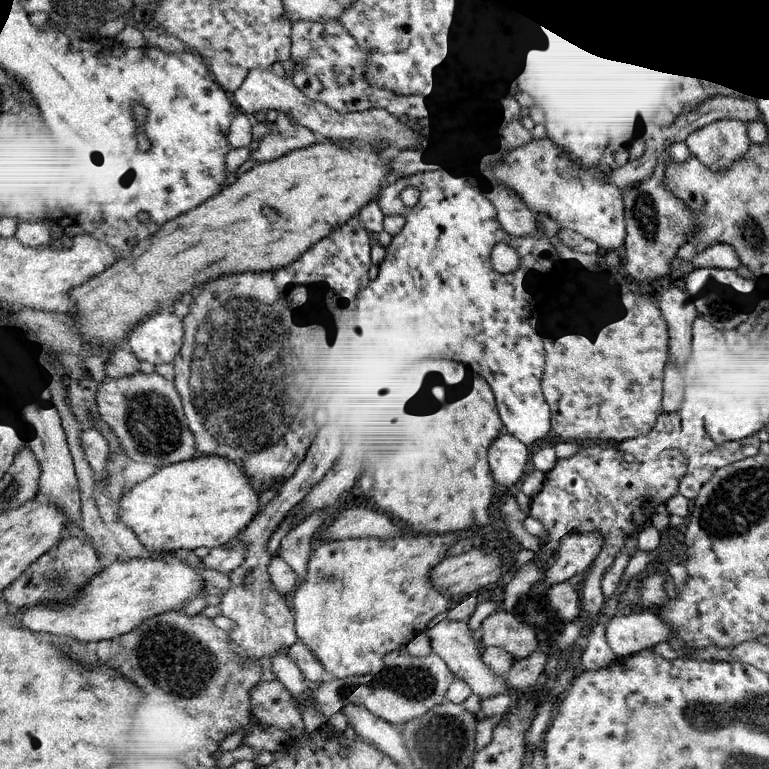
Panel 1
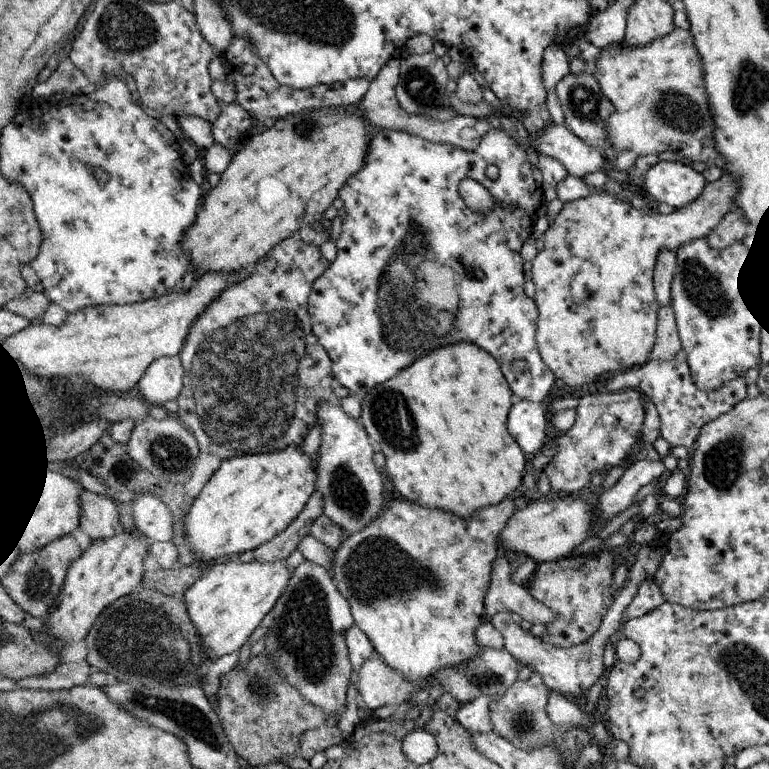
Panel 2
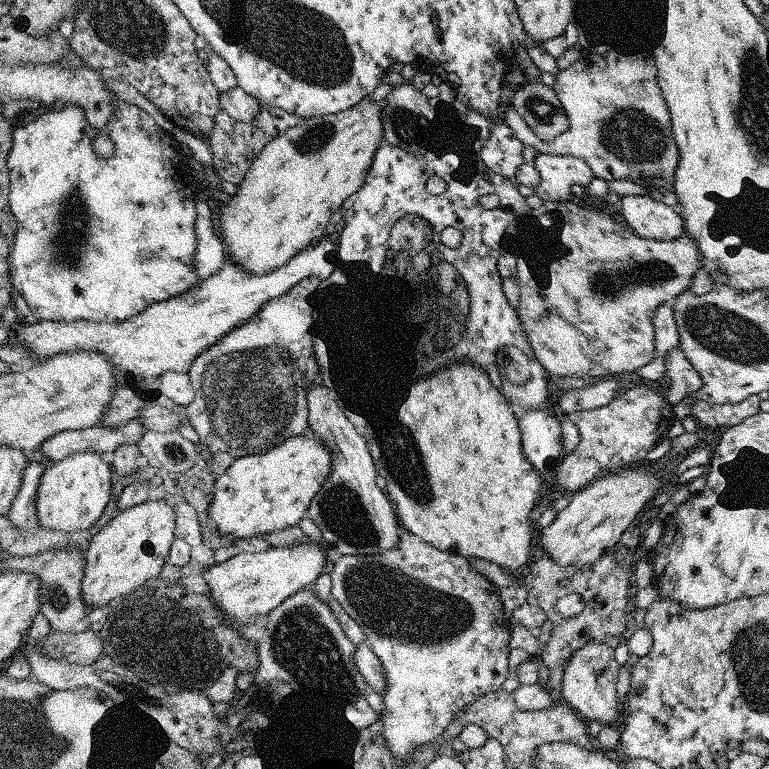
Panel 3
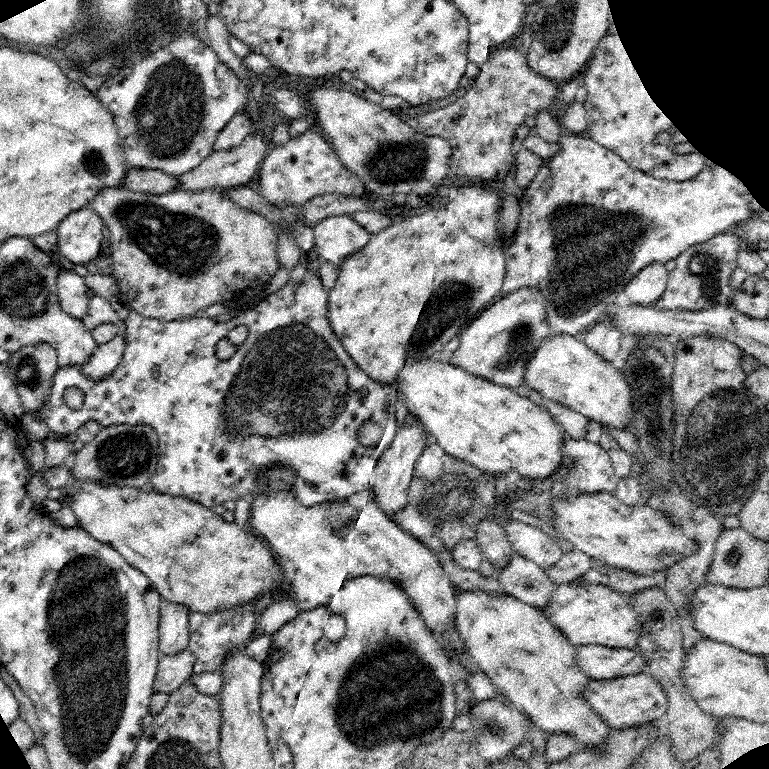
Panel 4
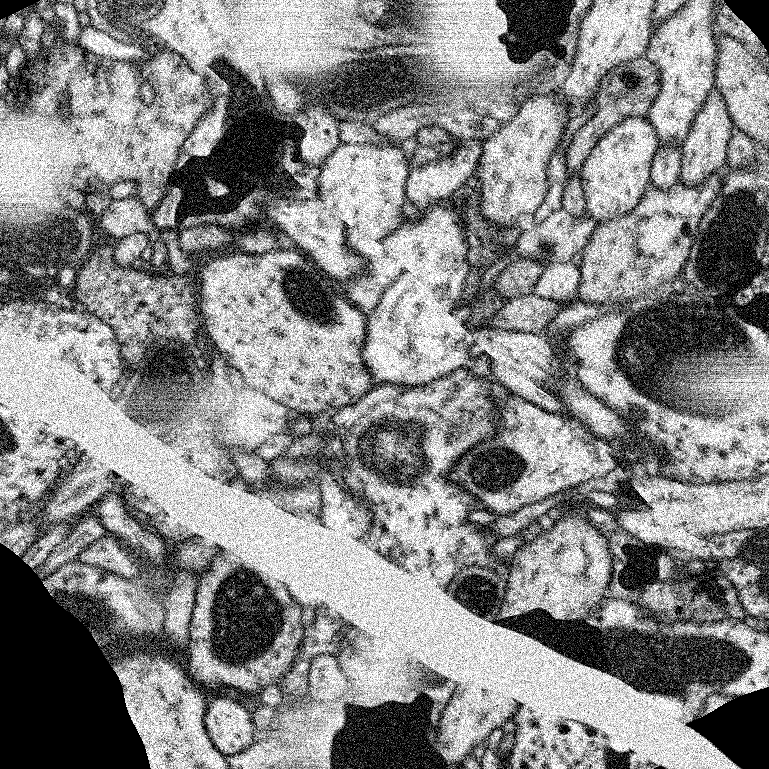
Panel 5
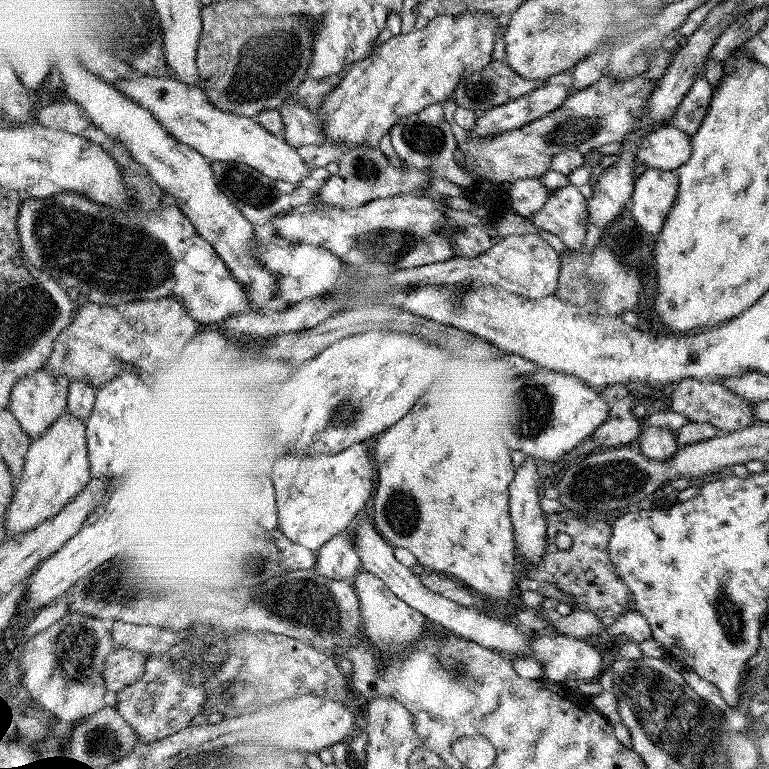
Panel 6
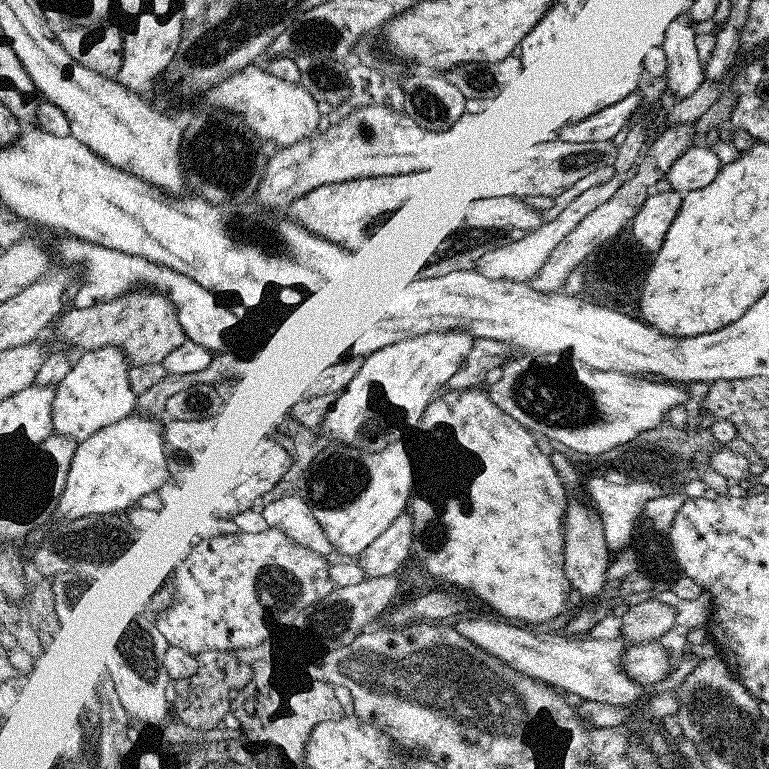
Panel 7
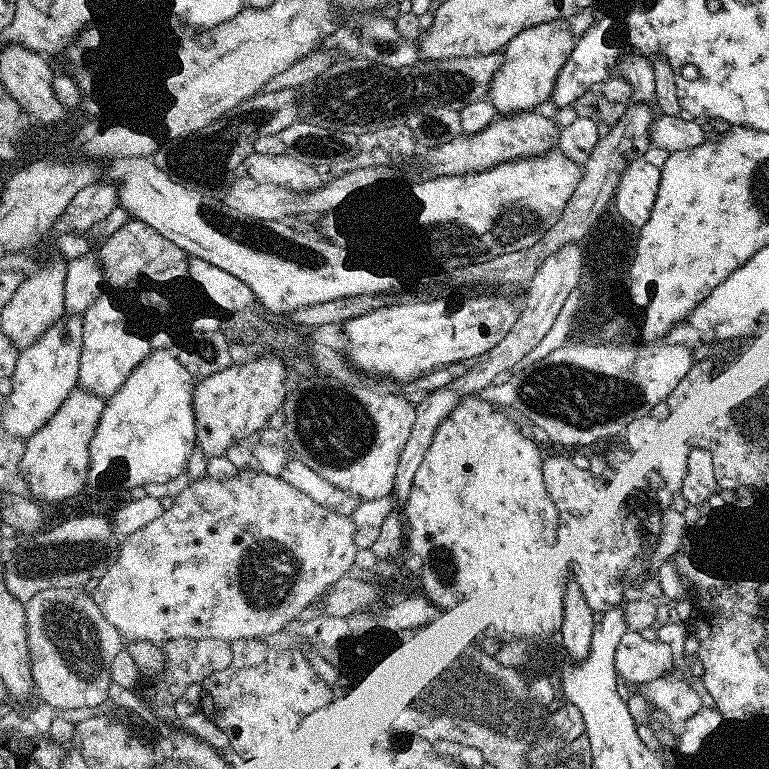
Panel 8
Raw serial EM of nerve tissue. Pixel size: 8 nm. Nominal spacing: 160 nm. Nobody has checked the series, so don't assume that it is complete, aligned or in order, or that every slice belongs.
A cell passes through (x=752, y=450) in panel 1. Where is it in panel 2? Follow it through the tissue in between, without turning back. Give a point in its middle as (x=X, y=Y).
(x=683, y=408)

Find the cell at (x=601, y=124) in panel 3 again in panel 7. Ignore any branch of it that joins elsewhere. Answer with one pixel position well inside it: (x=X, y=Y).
(x=546, y=169)

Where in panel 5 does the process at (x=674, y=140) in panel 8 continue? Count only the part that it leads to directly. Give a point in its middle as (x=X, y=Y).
(x=263, y=753)

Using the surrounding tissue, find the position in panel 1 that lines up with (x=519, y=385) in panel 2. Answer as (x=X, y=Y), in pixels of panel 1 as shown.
(x=514, y=423)

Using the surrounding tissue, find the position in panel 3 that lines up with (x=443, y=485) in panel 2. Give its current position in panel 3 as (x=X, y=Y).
(x=448, y=516)

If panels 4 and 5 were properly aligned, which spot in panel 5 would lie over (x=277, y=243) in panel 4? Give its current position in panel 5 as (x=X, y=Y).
(x=270, y=465)

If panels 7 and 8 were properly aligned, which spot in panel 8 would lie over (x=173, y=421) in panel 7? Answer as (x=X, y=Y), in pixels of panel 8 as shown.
(x=183, y=395)

